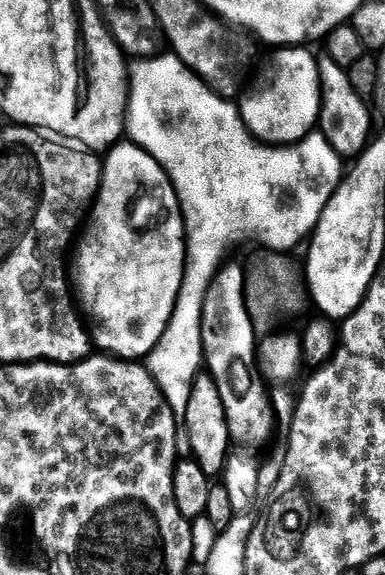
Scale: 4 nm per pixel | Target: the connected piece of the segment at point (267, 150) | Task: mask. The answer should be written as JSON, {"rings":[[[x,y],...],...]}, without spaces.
{"rings":[[[161,53],[154,59],[142,59],[131,64],[126,135],[136,146],[142,148],[146,153],[150,153],[150,157],[154,157],[154,161],[158,161],[158,165],[162,165],[162,169],[170,177],[180,202],[180,212],[184,214],[184,233],[188,245],[187,262],[196,263],[196,267],[192,267],[192,271],[196,271],[196,275],[200,275],[200,271],[208,271],[208,275],[211,277],[216,276],[217,271],[225,262],[224,254],[235,243],[240,243],[243,239],[257,239],[260,245],[270,251],[291,252],[293,250],[291,247],[298,246],[304,238],[305,242],[315,232],[316,226],[320,224],[320,218],[326,209],[329,197],[336,192],[336,188],[339,187],[341,178],[346,171],[339,153],[330,145],[330,141],[326,141],[326,137],[322,134],[310,134],[295,145],[265,145],[260,140],[255,139],[248,132],[248,127],[240,116],[239,106],[235,102],[223,99],[220,95],[215,95],[208,85],[201,81],[177,55],[171,53]]]}

